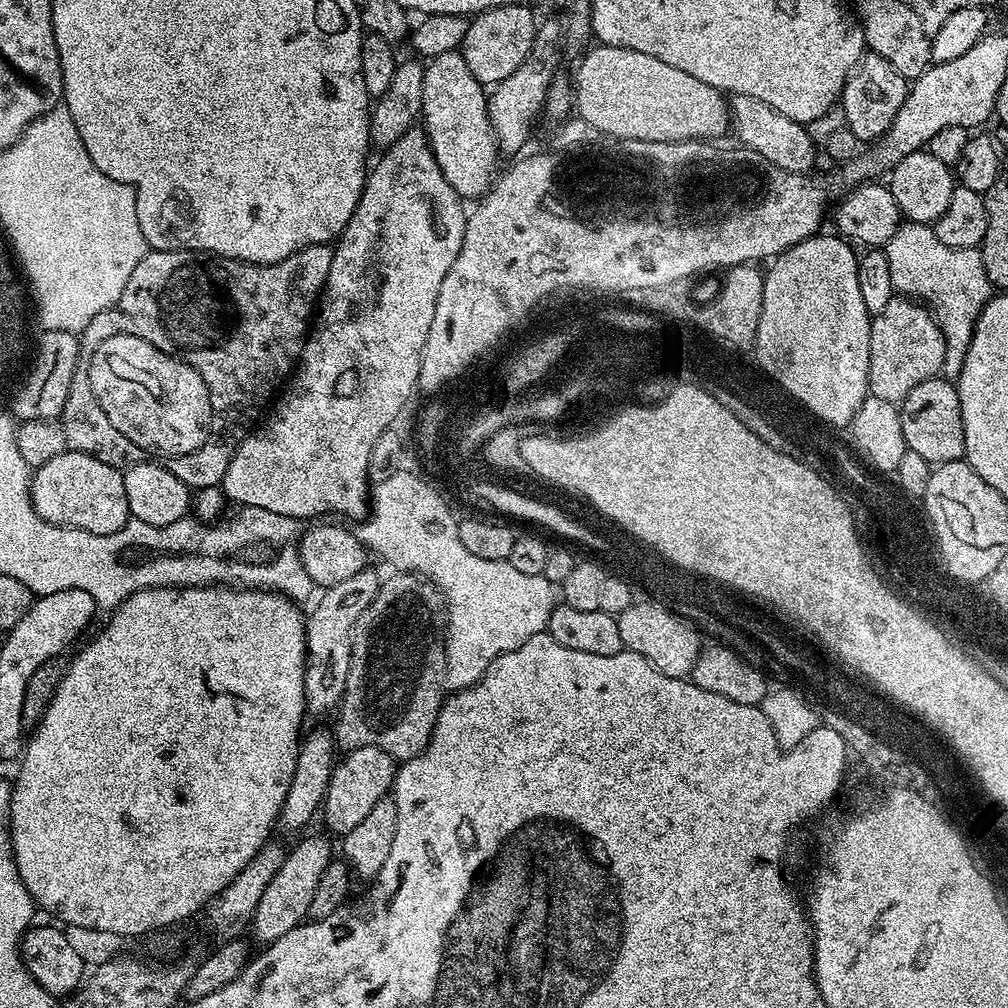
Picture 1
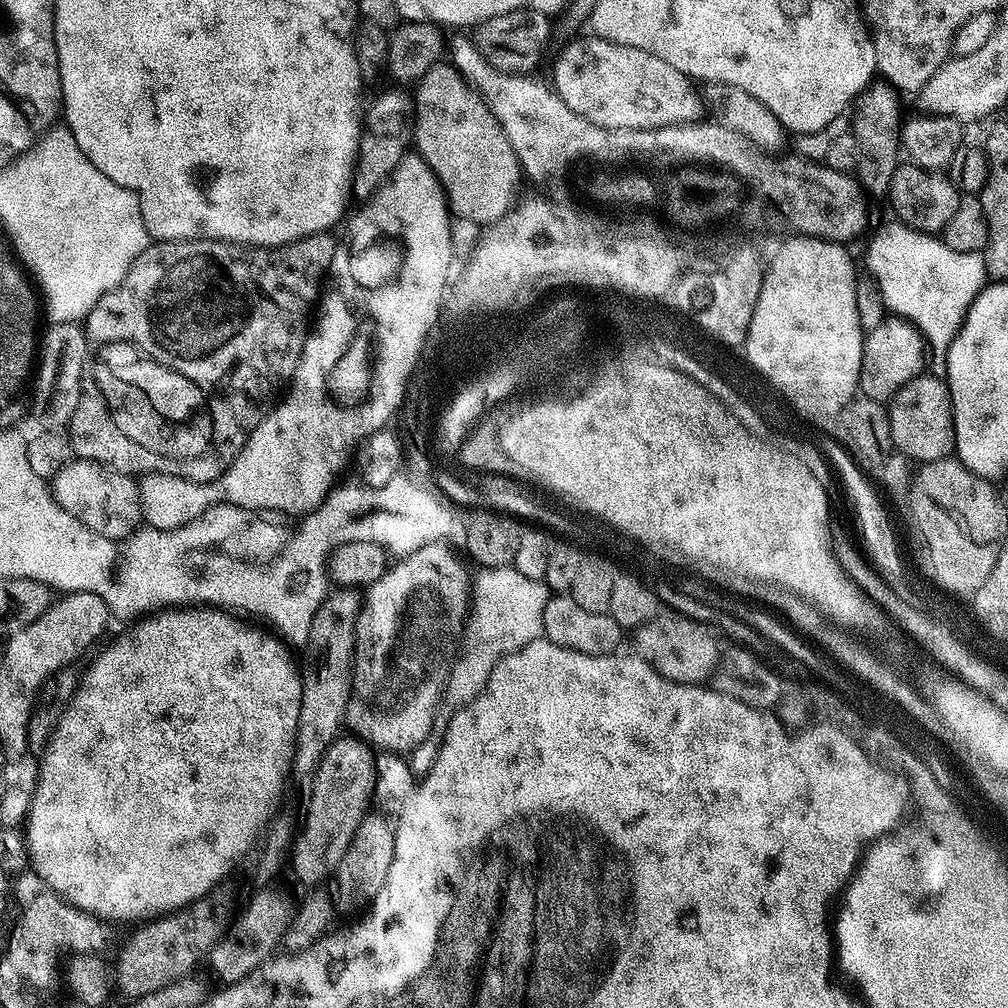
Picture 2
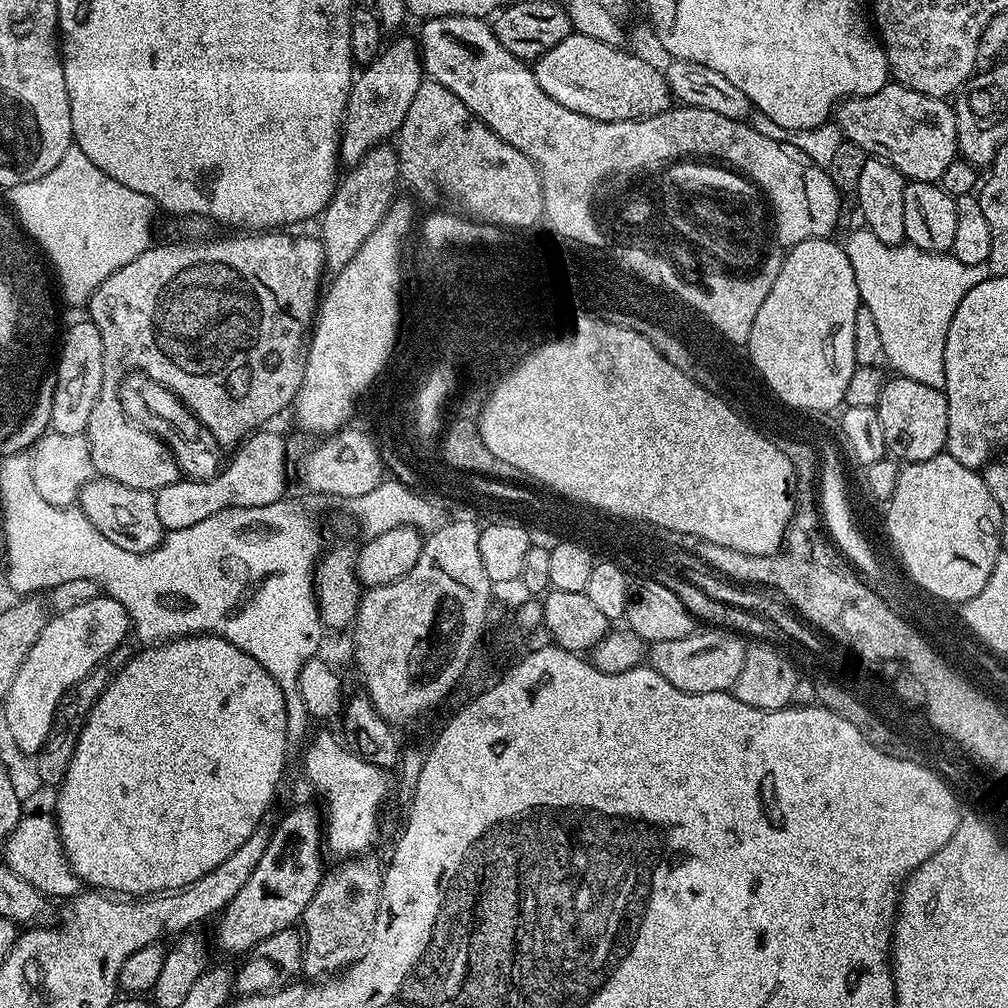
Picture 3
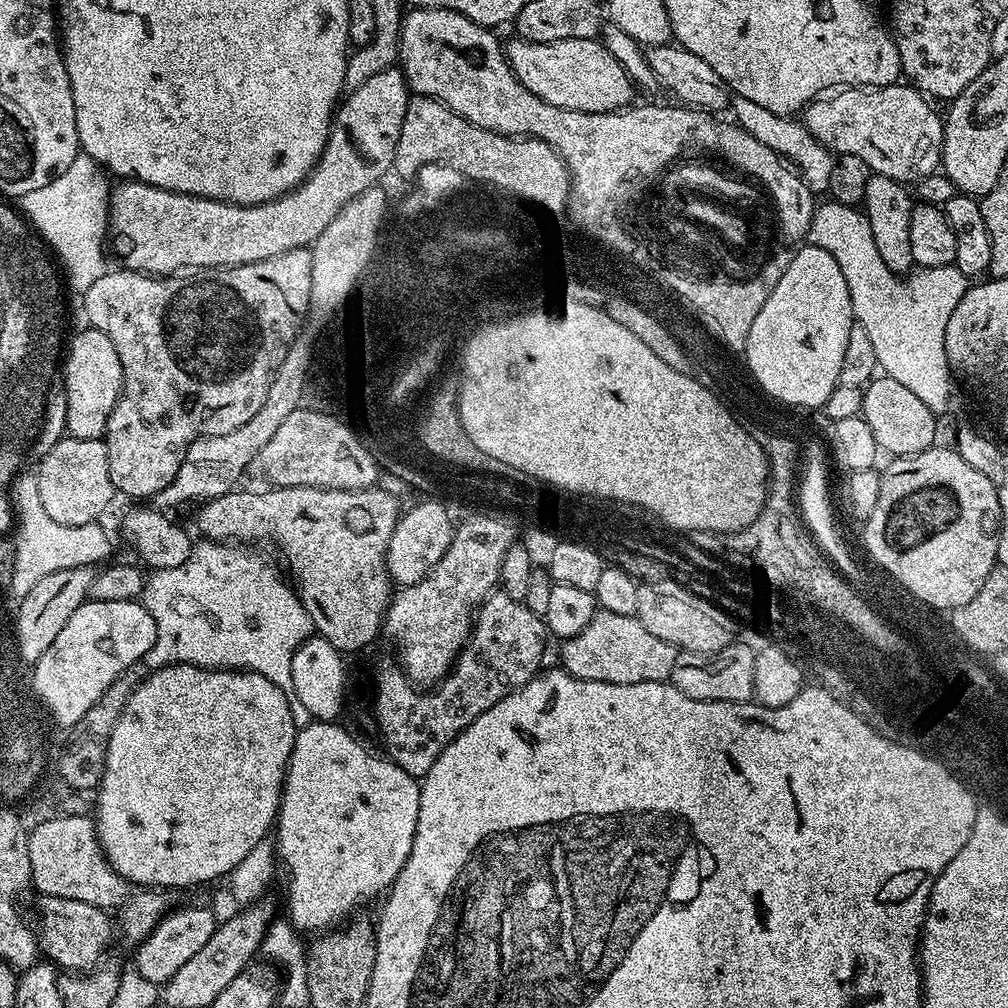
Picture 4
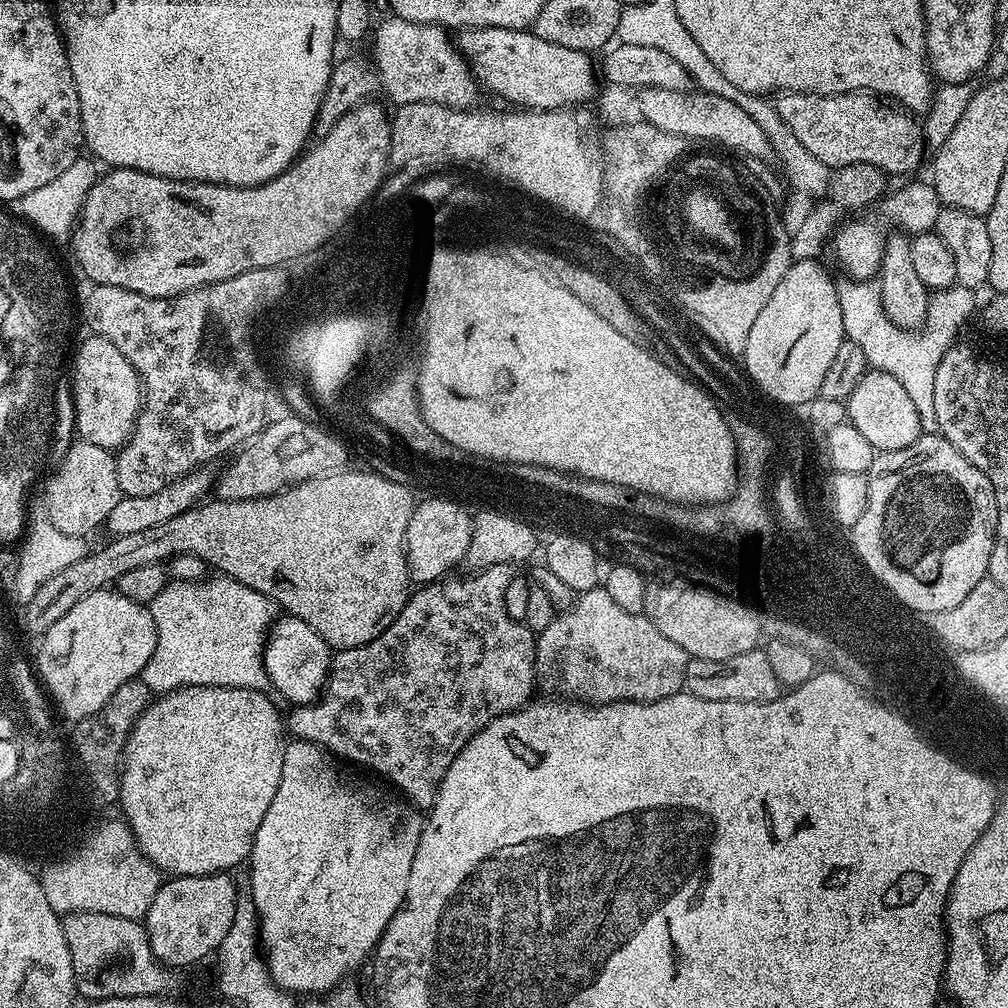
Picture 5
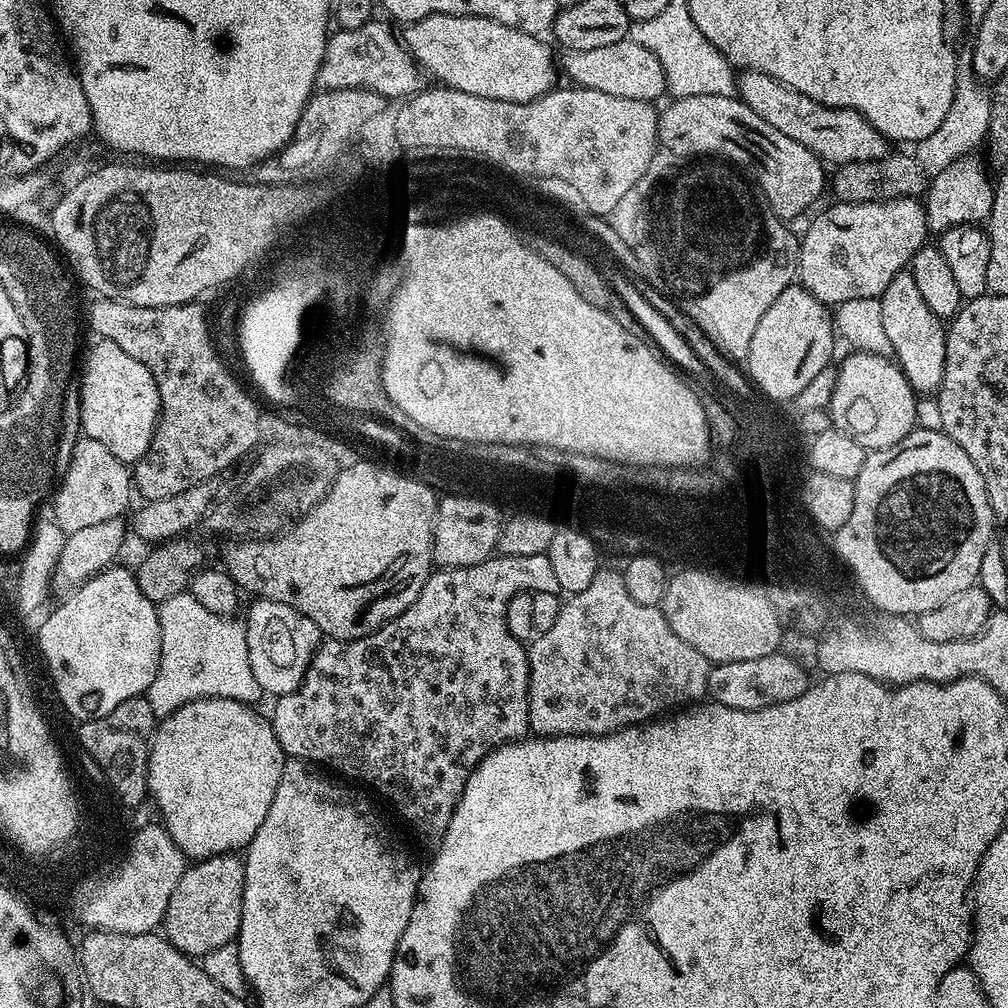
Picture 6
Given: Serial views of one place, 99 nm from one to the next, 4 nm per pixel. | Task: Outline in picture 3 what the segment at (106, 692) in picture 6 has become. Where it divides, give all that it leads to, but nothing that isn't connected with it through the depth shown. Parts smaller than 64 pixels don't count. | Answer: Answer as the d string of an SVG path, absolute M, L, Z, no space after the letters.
M101 594L94 597L83 606L77 606L75 610L57 612L49 619L42 634L38 636L26 654L18 674L7 685L6 695L3 697L8 704L8 725L12 730L12 737L20 744L20 748L28 748L28 752L36 755L32 748L40 751L36 744L43 748L49 734L52 733L52 726L56 722L57 711L69 692L76 685L81 684L91 672L105 663L104 659L130 636L130 621L128 611L112 596Z

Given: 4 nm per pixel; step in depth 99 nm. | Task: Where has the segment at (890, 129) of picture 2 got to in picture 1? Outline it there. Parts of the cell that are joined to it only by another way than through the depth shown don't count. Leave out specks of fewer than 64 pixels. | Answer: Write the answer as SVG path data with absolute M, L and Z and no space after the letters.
M865 54L860 59L855 72L848 77L848 83L844 85L844 92L838 101L845 125L856 135L857 141L873 142L890 130L891 123L908 94L909 85L909 81L898 74L890 62L886 62L886 58Z

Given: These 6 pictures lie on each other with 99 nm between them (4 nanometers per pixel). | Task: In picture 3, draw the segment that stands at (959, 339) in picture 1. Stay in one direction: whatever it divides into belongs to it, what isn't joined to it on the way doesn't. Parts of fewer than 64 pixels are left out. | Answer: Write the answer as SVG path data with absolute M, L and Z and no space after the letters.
M871 238L852 240L849 244L845 243L843 249L850 258L850 266L854 266L854 282L858 282L860 303L870 310L878 326L878 334L882 337L883 359L889 360L899 375L914 382L922 382L922 386L943 389L946 378L946 334L950 330L954 310L958 310L962 298L966 298L966 294L970 294L978 282L988 279L988 265L966 266L966 262L958 262L958 258L946 252L927 252L907 242L893 246Z

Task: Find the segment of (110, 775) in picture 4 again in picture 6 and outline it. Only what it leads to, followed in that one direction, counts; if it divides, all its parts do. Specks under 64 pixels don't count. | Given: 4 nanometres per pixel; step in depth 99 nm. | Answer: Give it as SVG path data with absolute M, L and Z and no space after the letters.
M202 698L174 710L174 714L163 717L157 723L156 733L152 736L152 749L148 755L148 794L155 811L160 812L162 823L167 828L170 838L184 852L185 857L193 861L209 859L212 856L222 855L224 853L239 853L247 849L248 843L258 834L258 826L266 818L266 810L270 810L270 802L274 802L274 790L278 790L278 778L282 778L284 761L286 759L282 746L272 729L272 721L267 715L264 716L250 704L243 704L230 698Z

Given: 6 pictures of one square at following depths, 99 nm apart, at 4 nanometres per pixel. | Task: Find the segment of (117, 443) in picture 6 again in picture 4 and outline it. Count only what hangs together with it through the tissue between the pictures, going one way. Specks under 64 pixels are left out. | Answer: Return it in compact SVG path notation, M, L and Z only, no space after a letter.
M91 326L84 329L66 344L66 355L62 361L64 389L66 390L66 432L74 438L98 440L103 437L110 410L120 400L124 388L124 371L114 350L114 342L102 334L102 330Z

